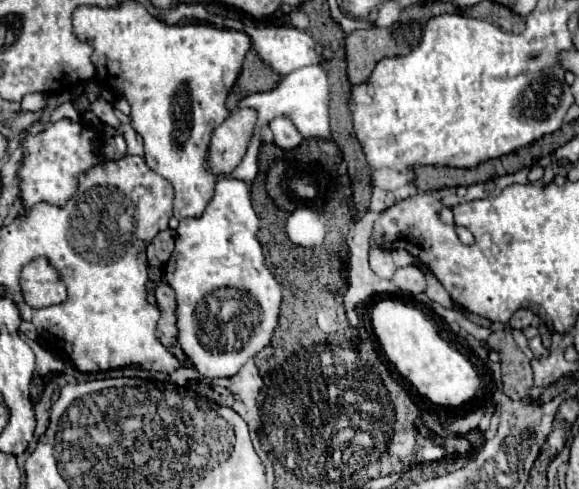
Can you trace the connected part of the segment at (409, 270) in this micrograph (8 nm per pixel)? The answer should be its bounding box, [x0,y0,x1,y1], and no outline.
[392,265,426,295]

